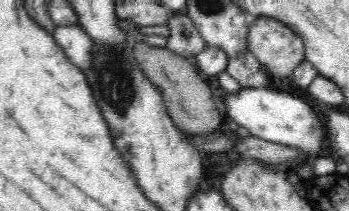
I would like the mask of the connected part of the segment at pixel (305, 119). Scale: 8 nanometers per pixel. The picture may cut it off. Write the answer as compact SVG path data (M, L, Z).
M245 88L236 93L228 93L224 99L227 115L240 126L246 127L251 136L268 142L282 143L301 149L305 153L321 153L323 143L329 136L326 125L313 111L312 105L301 97L287 92L270 88Z

